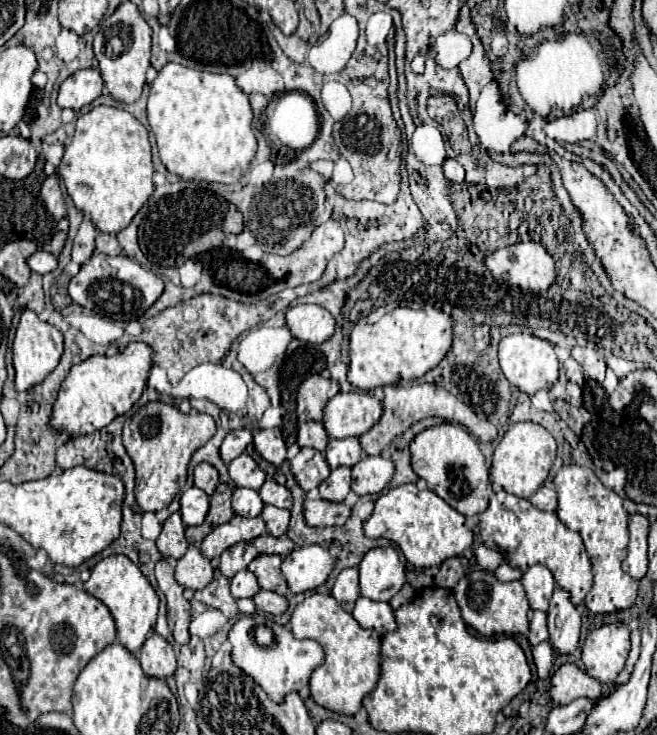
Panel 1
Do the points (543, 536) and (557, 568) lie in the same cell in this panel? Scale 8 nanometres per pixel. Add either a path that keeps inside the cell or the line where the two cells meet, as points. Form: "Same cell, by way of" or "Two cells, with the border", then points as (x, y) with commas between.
Same cell, by way of (564, 561)

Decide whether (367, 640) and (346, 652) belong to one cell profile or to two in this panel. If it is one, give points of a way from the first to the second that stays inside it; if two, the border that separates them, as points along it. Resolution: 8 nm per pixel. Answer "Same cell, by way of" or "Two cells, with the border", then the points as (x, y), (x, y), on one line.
Same cell, by way of (358, 649)

